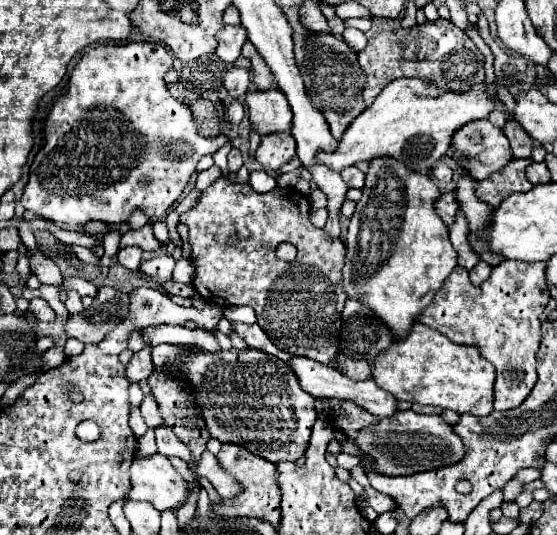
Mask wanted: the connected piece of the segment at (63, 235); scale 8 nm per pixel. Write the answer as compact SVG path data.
M49 221L48 230L52 234L55 234L55 236L64 244L75 244L89 249L95 246L102 246L102 242L91 235L62 229Z

